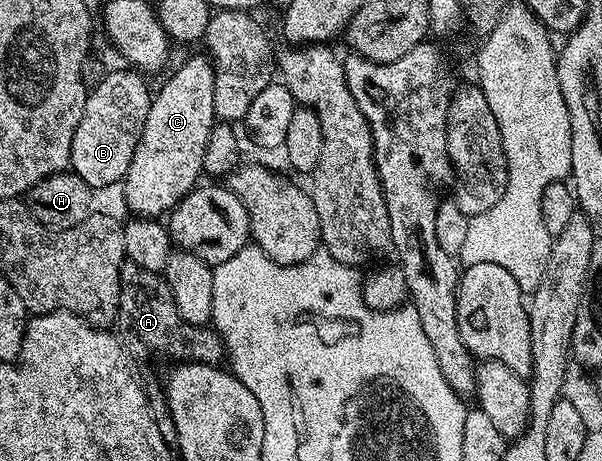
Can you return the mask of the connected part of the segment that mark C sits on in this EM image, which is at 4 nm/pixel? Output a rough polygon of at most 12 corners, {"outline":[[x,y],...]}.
{"outline":[[212,59],[149,101],[123,181],[130,213],[168,214],[203,176]]}

